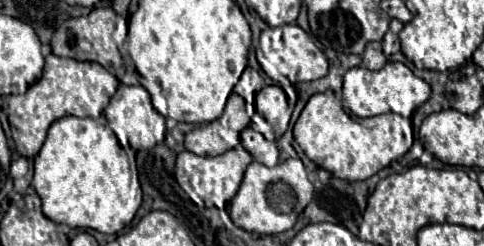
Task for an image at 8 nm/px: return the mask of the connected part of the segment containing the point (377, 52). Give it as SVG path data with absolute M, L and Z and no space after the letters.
M369 43L369 45L365 47L365 53L363 53L363 65L365 65L367 69L371 69L371 71L377 71L377 69L381 69L385 63L387 63L387 57L385 57L383 51L381 51L381 43Z

